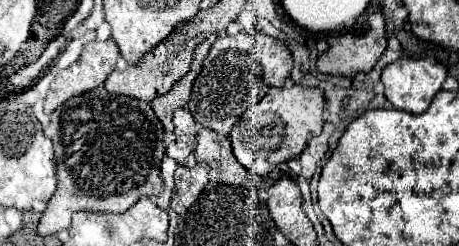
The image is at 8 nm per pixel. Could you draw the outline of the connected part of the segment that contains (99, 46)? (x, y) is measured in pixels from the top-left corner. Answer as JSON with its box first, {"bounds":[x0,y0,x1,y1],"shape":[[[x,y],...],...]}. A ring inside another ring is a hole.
{"bounds":[44,38,118,114],"shape":[[[112,38],[104,42],[90,42],[84,46],[80,58],[70,64],[66,70],[58,72],[58,76],[48,86],[44,111],[51,114],[68,98],[104,86],[106,76],[114,70],[118,58],[118,46]]]}

